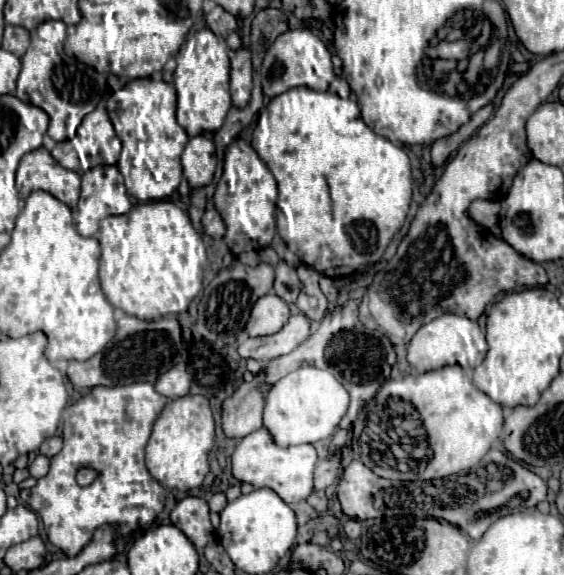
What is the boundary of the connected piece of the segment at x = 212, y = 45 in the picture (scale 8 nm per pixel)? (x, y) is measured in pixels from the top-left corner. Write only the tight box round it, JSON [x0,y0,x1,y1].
[173,31,232,137]

